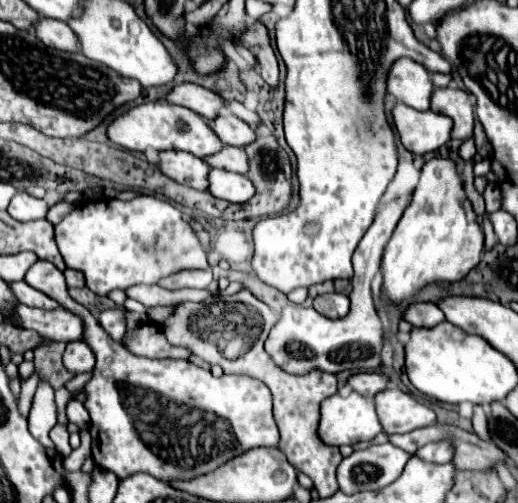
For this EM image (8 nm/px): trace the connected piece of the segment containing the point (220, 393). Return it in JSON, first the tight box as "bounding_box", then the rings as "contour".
{"bounding_box":[24,261,280,483],"contour":[[[36,261],[28,271],[24,281],[34,289],[54,297],[64,309],[78,313],[84,319],[84,341],[96,355],[96,367],[92,379],[86,383],[84,391],[88,399],[84,401],[90,413],[90,435],[92,435],[92,457],[96,465],[112,471],[118,479],[126,479],[134,473],[150,473],[152,477],[172,483],[190,481],[194,477],[216,471],[220,465],[256,447],[278,447],[280,433],[272,417],[272,395],[270,389],[246,375],[222,375],[214,377],[208,369],[202,369],[186,359],[146,359],[130,353],[124,345],[114,343],[98,321],[80,303],[72,301],[66,289],[64,273],[56,265]]]}

